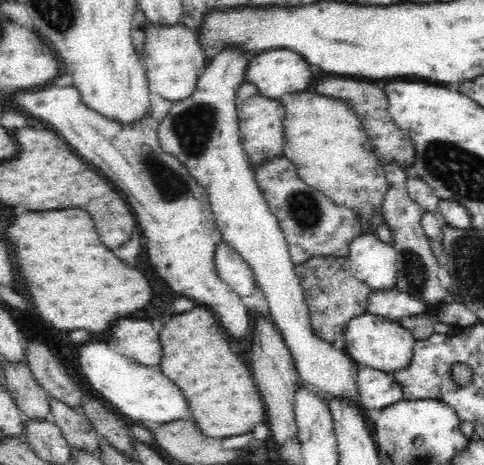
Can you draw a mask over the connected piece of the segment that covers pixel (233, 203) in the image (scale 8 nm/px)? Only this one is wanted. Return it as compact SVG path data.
M224 47L218 54L208 58L208 62L200 72L194 94L188 99L172 102L172 109L162 118L158 126L158 139L164 153L171 154L188 168L190 175L207 191L211 210L213 211L217 229L221 231L221 239L233 247L250 264L257 284L268 301L270 320L280 331L284 344L290 350L299 377L318 387L328 397L349 399L363 407L358 392L358 384L352 375L354 362L345 349L335 349L330 343L321 340L311 325L309 308L307 307L300 280L296 276L294 262L290 259L288 242L278 218L274 216L264 194L260 191L254 170L250 168L248 156L244 151L238 125L236 95L238 86L244 82L246 66L252 55L247 55L241 47Z

